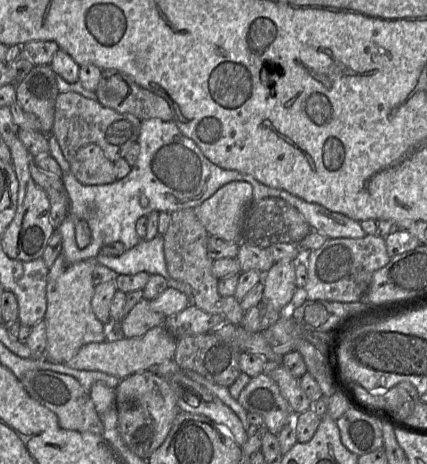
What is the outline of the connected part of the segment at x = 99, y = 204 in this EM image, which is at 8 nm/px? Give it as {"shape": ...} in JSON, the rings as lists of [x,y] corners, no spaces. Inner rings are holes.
{"shape":[[[151,118],[142,120],[138,144],[140,152],[130,173],[113,183],[103,185],[83,185],[70,171],[70,163],[65,159],[57,139],[49,136],[49,155],[61,167],[61,176],[67,198],[68,214],[57,228],[62,238],[61,255],[66,261],[75,263],[89,258],[96,258],[101,265],[108,267],[118,275],[134,275],[146,272],[150,275],[163,276],[169,287],[173,287],[186,294],[192,302],[192,289],[182,281],[173,279],[166,267],[164,256],[164,237],[158,234],[150,241],[141,240],[136,232],[136,222],[152,211],[169,212],[195,208],[210,198],[222,186],[232,181],[246,181],[252,185],[253,200],[267,197],[278,197],[295,207],[306,219],[313,231],[323,233],[328,238],[364,238],[367,234],[361,228],[360,222],[348,216],[330,211],[322,205],[309,203],[287,191],[268,187],[249,174],[236,170],[223,169],[211,161],[201,152],[197,144],[185,136],[173,120],[162,121]],[[79,220],[88,224],[91,232],[91,242],[85,248],[79,248],[75,238],[75,225]],[[122,242],[125,251],[120,256],[104,256],[100,253],[105,245]]]}

